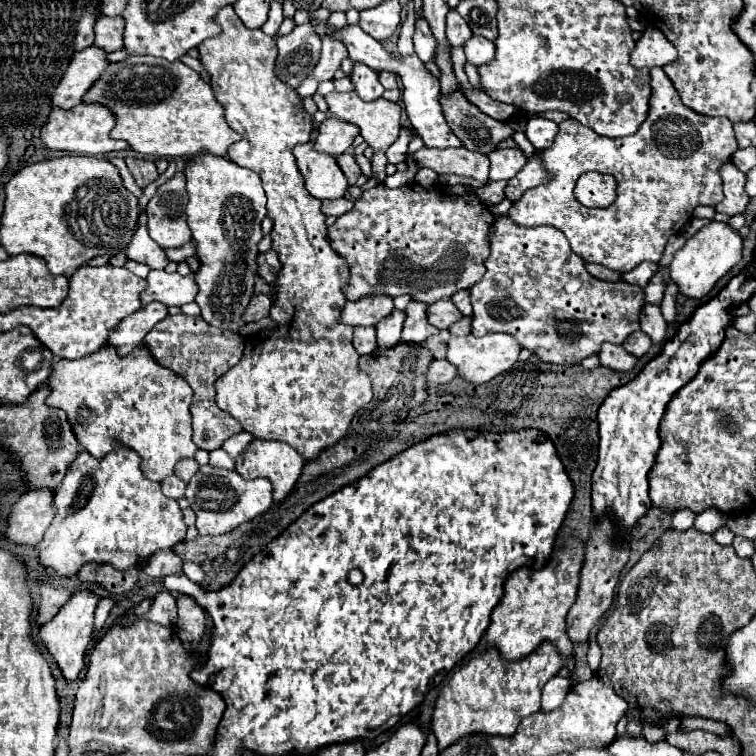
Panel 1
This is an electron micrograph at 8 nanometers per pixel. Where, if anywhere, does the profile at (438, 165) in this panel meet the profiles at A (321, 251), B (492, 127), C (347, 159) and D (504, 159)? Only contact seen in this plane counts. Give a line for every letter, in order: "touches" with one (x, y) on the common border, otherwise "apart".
A: apart
B: touches (474, 151)
C: apart
D: touches (489, 167)

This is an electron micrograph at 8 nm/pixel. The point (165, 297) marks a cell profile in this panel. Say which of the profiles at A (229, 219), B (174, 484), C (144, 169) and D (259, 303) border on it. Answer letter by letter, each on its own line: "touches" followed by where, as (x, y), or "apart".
A: touches (196, 285)
B: apart
C: apart
D: apart

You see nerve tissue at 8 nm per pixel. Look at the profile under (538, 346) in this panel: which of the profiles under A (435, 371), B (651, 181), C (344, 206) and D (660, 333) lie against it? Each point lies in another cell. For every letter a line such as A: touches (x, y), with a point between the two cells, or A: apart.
A: apart
B: touches (554, 227)
C: apart
D: touches (639, 316)

